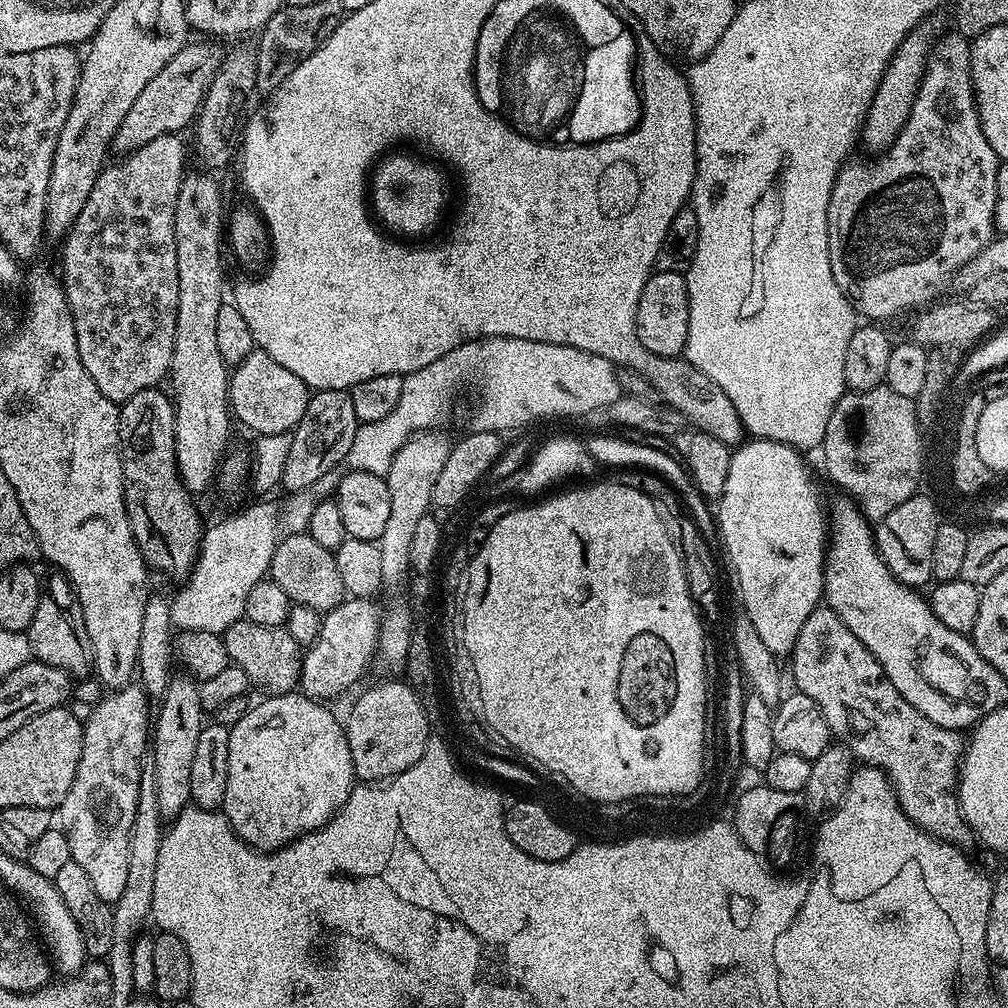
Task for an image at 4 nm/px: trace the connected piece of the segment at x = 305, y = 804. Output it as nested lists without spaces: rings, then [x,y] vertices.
[[[296,690],[286,693],[284,696],[270,696],[261,699],[261,701],[261,704],[253,703],[246,715],[230,729],[230,762],[226,770],[226,794],[224,795],[222,811],[228,819],[228,825],[235,830],[240,840],[245,840],[251,848],[259,851],[274,852],[278,848],[284,848],[287,844],[294,843],[306,834],[318,830],[323,824],[327,824],[336,815],[336,811],[344,805],[346,798],[352,792],[354,777],[352,763],[350,762],[350,746],[344,733],[344,725],[339,719],[336,721],[336,716],[328,709],[327,703],[311,700],[309,696],[305,696]]]

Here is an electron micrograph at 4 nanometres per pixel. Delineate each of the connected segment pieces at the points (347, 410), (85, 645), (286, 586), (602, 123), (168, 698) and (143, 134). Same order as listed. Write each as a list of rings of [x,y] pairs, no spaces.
[[[321,388],[313,391],[308,398],[306,414],[302,414],[298,426],[290,433],[290,454],[286,458],[286,466],[280,479],[283,491],[297,492],[314,486],[314,482],[318,482],[322,474],[340,466],[336,464],[343,465],[348,459],[350,446],[354,446],[357,427],[351,391],[342,388]]]
[[[52,574],[49,580],[43,581],[38,610],[34,610],[34,618],[27,630],[28,644],[32,647],[32,656],[43,664],[56,666],[58,670],[68,673],[73,678],[89,675],[92,666],[92,647],[86,634],[86,626],[82,618],[80,604],[76,593],[63,574]]]
[[[307,532],[287,536],[280,541],[274,550],[270,579],[282,586],[282,591],[293,604],[310,606],[310,610],[321,614],[334,610],[346,599],[333,549],[318,546],[318,542],[314,542]]]
[[[627,30],[609,43],[588,50],[579,98],[566,121],[571,143],[593,144],[624,136],[640,123],[642,100],[634,81],[635,54],[636,40]]]
[[[188,674],[173,675],[169,679],[160,709],[154,712],[154,727],[150,732],[150,765],[154,772],[154,787],[158,810],[165,821],[175,820],[179,812],[189,807],[190,769],[198,747],[198,734],[204,729],[206,713],[200,704],[197,681]]]
[[[189,42],[184,45],[154,79],[138,94],[134,106],[130,106],[126,118],[122,118],[122,126],[118,126],[116,136],[112,140],[112,148],[120,154],[127,154],[146,146],[146,142],[154,142],[159,136],[170,136],[183,133],[183,128],[193,123],[197,118],[200,105],[207,94],[212,79],[220,68],[222,52],[212,44],[195,44]]]

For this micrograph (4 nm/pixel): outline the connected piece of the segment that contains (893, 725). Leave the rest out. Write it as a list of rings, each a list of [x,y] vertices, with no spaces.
[[[817,606],[811,614],[806,618],[806,622],[802,622],[802,630],[798,630],[798,642],[794,642],[790,653],[790,661],[792,660],[792,680],[795,691],[806,694],[806,698],[814,698],[814,702],[818,702],[818,710],[822,710],[822,714],[828,723],[829,733],[833,737],[836,736],[841,745],[852,753],[857,761],[863,762],[869,768],[880,768],[884,771],[884,777],[892,783],[892,789],[896,795],[896,801],[902,806],[902,810],[906,814],[906,818],[910,818],[910,822],[914,822],[924,831],[929,832],[931,836],[937,836],[945,844],[954,844],[961,850],[968,850],[971,844],[974,844],[972,829],[964,821],[960,814],[960,798],[958,795],[958,781],[960,779],[960,762],[962,759],[962,736],[959,731],[954,729],[944,729],[934,722],[930,722],[930,718],[926,718],[922,714],[918,714],[918,710],[914,710],[914,706],[910,706],[910,702],[906,702],[902,698],[902,694],[898,694],[898,690],[894,690],[894,682],[890,682],[890,678],[886,678],[886,674],[882,670],[882,666],[878,662],[878,658],[874,658],[874,654],[870,654],[870,650],[866,650],[866,646],[862,646],[862,642],[858,642],[858,638],[854,638],[853,632],[846,626],[846,622],[842,622],[842,618],[838,618],[838,614],[834,614],[834,610],[830,610],[826,606]]]

